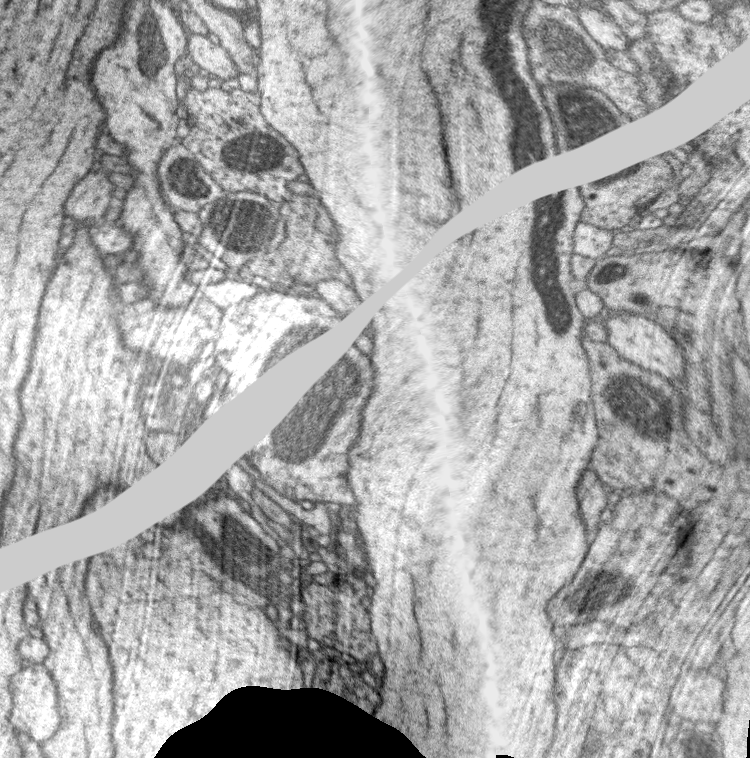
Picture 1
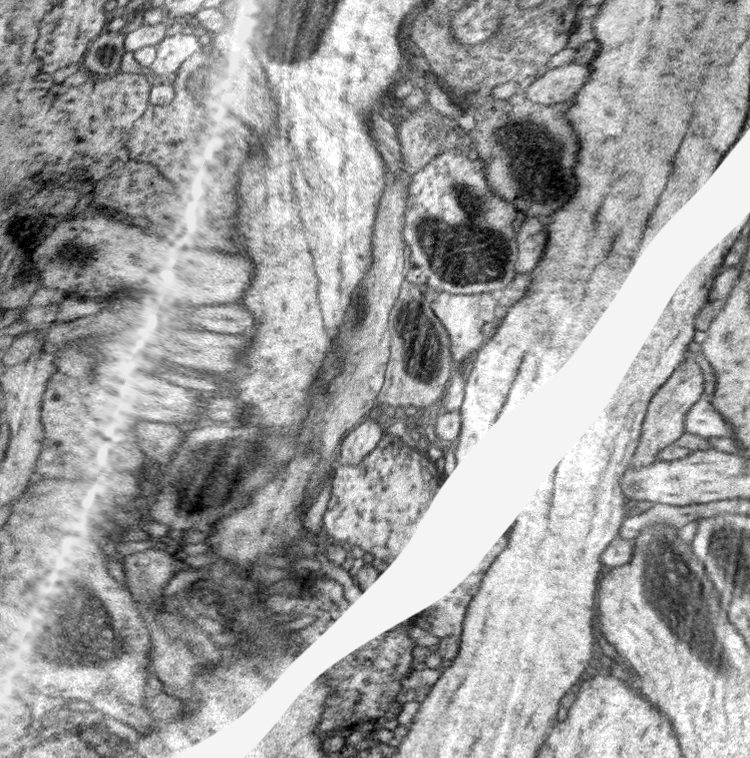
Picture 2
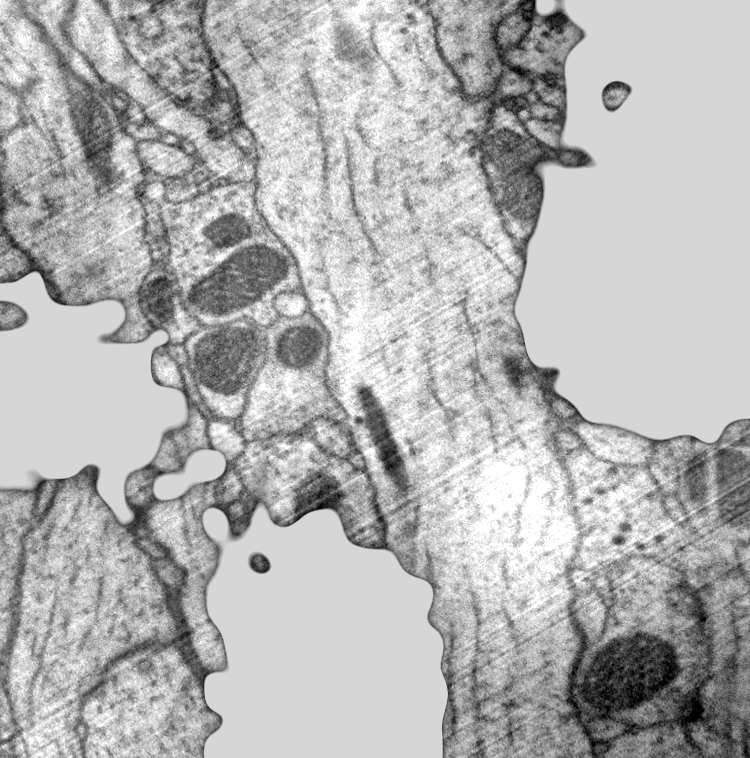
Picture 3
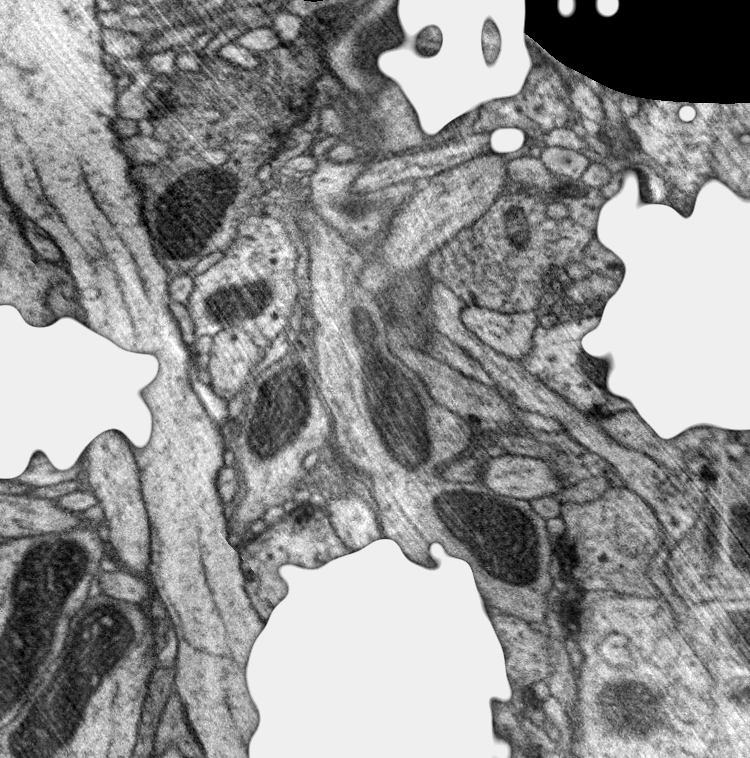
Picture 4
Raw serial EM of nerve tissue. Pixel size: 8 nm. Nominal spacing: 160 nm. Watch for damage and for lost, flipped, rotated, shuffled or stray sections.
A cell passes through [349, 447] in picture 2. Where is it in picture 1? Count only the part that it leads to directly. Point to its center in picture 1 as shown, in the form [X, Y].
[335, 292]

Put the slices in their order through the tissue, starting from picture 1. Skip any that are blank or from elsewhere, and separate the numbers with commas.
1, 3, 2, 4

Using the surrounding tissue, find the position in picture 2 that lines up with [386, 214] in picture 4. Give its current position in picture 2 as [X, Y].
[339, 152]

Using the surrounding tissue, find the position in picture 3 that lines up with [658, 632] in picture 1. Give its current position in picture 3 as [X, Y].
[704, 709]

